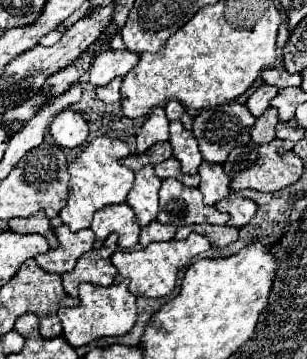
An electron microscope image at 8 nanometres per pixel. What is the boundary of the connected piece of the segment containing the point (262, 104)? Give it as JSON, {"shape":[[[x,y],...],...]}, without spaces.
{"shape":[[[260,85],[252,95],[250,95],[250,99],[248,99],[248,109],[250,109],[250,113],[254,115],[254,117],[258,117],[258,115],[262,115],[268,107],[270,107],[270,101],[276,97],[276,93],[278,93],[278,89],[274,87],[274,85]]]}

